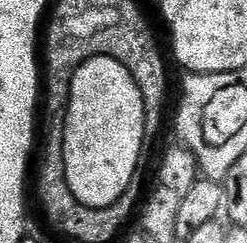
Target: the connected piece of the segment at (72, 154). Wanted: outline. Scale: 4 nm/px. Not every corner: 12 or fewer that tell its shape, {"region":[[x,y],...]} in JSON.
{"region":[[116,59],[76,71],[61,126],[72,195],[135,184],[146,101]]}

